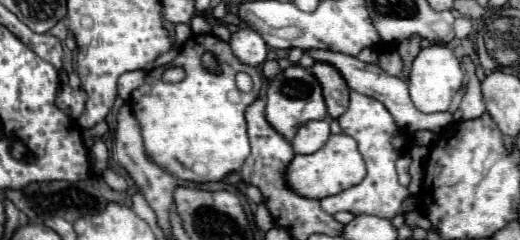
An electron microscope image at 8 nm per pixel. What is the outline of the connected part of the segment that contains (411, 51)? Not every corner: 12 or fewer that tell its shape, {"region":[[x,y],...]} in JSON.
{"region":[[413,35],[398,45],[402,58],[402,78],[410,69],[421,50],[421,37]]}

